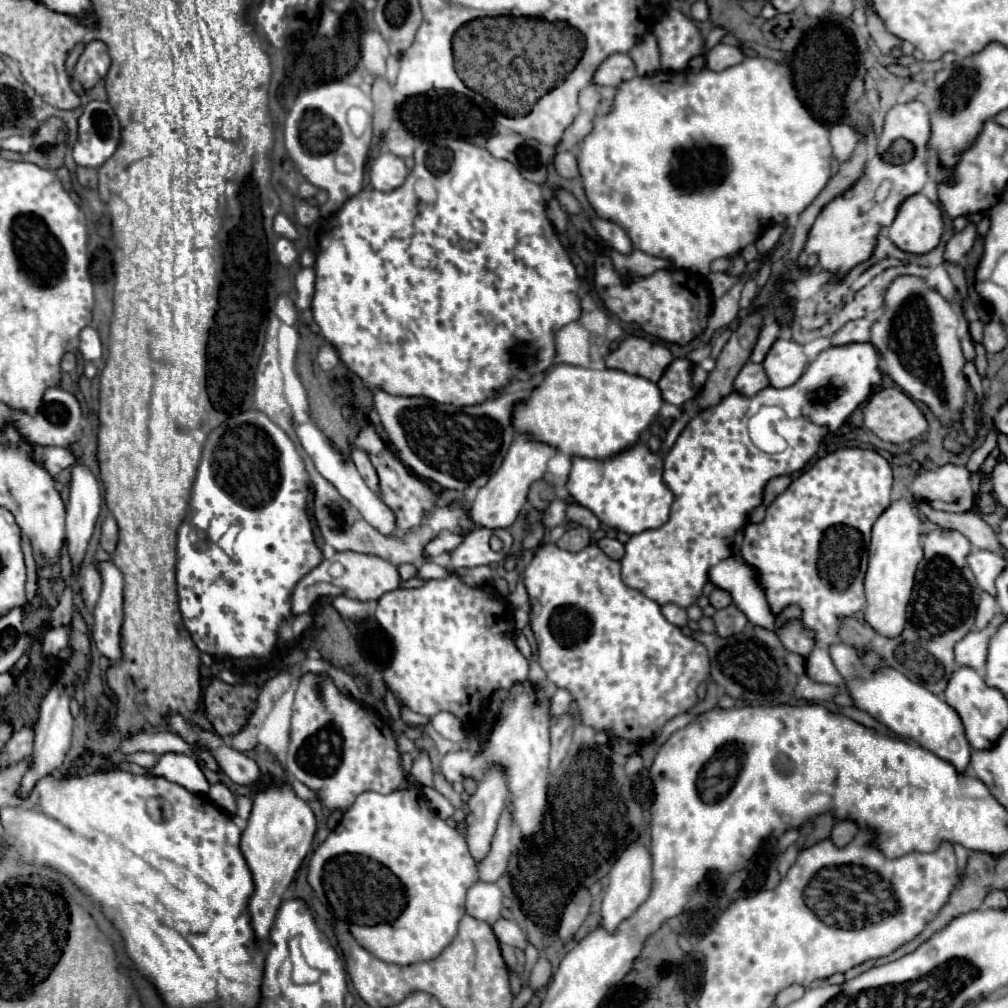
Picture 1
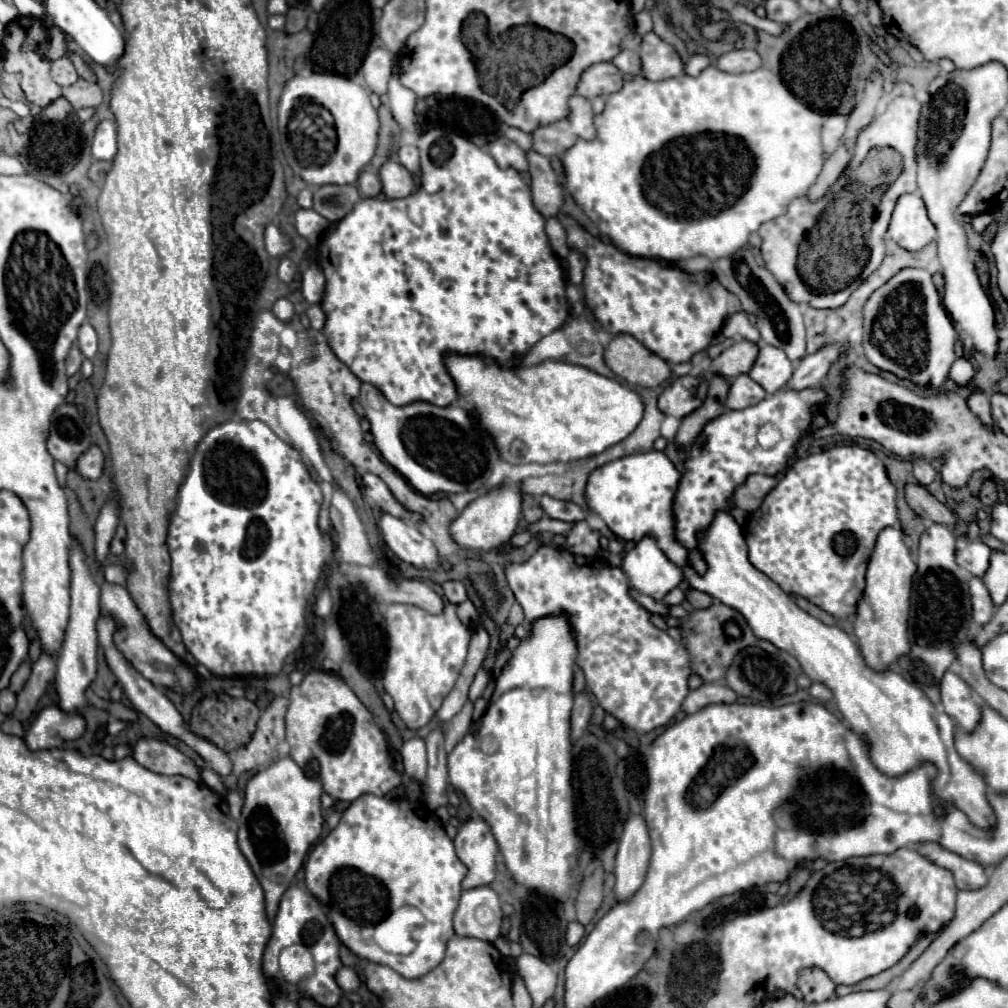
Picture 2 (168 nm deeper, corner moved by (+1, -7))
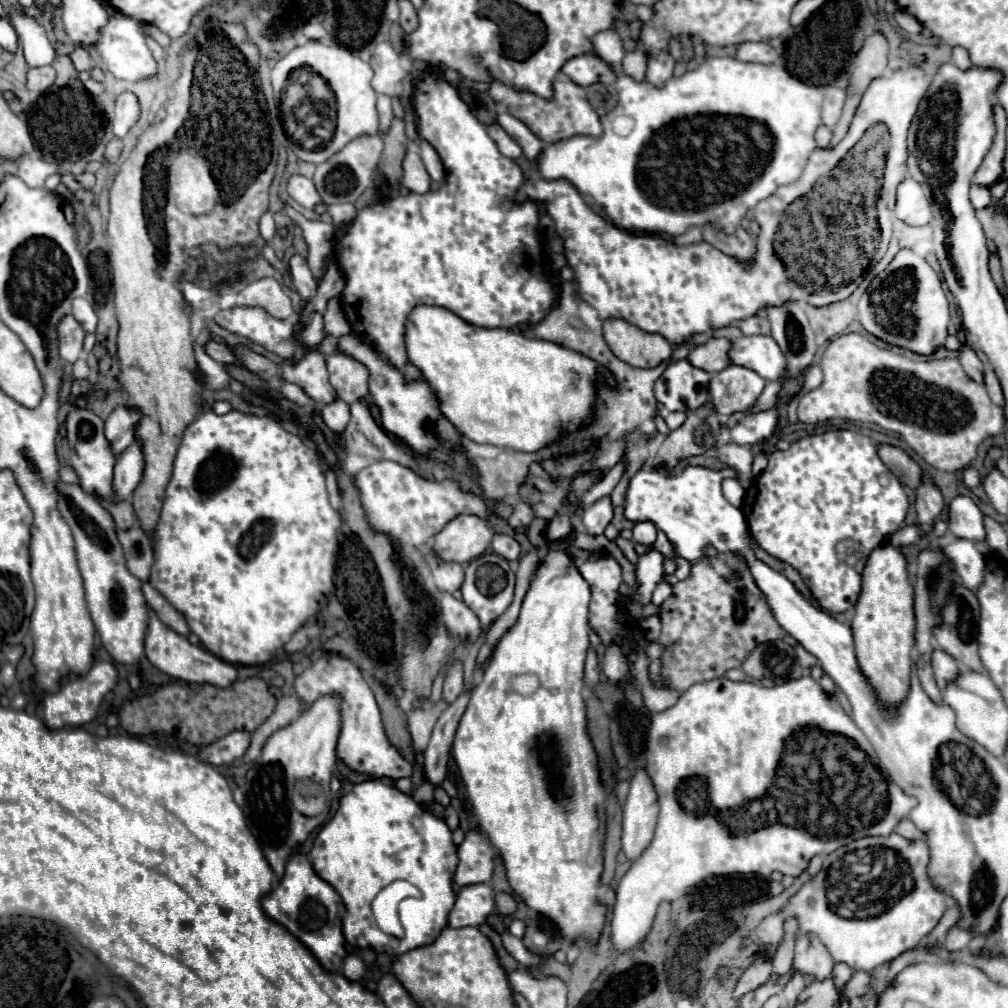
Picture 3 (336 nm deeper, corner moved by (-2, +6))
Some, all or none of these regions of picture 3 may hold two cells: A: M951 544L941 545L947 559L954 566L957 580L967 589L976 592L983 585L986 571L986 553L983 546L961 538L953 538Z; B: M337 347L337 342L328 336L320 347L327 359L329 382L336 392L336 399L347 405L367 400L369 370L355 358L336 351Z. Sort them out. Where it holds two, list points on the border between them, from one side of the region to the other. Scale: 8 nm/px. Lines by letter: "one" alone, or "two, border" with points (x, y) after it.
A: one
B: one

